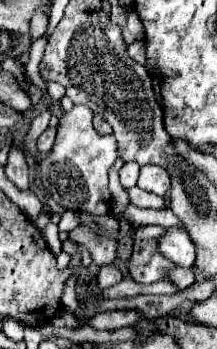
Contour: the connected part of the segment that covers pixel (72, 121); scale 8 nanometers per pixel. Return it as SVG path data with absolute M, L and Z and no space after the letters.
M75 105L73 111L63 113L57 125L57 137L51 153L41 159L41 181L45 191L65 209L89 211L105 215L111 211L111 193L107 189L107 173L115 163L117 141L113 135L99 135L91 125L93 113L85 105Z

